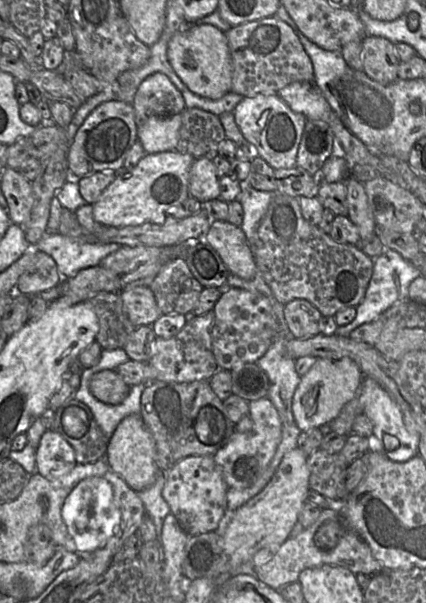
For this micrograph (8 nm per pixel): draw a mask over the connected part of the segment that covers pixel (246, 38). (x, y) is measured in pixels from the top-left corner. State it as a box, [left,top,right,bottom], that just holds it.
[225,16,313,97]

